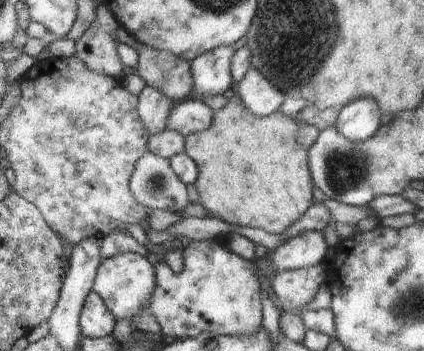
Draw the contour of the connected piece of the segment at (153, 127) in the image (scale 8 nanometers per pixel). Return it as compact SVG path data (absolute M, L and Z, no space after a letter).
M145 86L138 95L137 115L149 135L157 135L167 129L167 119L171 113L173 101L165 97L155 87Z

